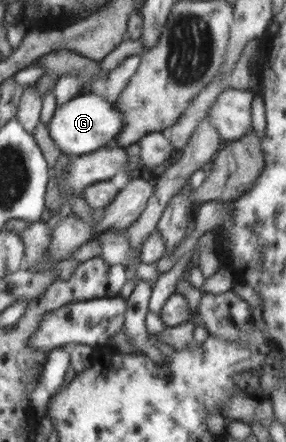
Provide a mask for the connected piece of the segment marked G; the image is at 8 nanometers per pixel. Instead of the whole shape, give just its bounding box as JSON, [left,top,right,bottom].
[48,93,124,157]

